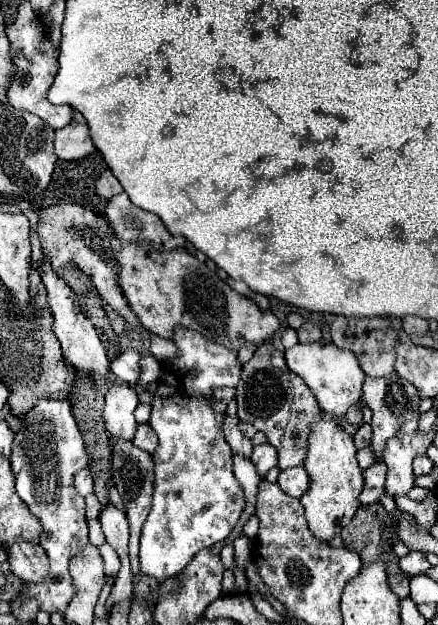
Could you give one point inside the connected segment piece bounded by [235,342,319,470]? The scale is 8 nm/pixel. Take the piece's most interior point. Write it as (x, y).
(276, 402)

